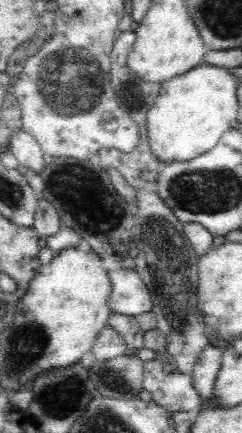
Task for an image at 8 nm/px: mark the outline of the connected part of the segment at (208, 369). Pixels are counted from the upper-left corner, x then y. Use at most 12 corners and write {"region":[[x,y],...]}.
{"region":[[209,344],[190,370],[191,384],[207,398],[223,352]]}

